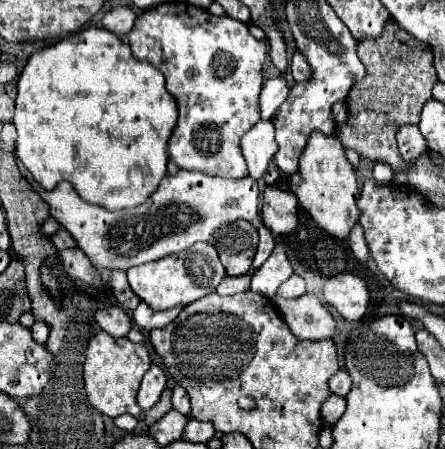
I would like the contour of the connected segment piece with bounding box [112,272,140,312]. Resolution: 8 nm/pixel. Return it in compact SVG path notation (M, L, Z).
M114 272L114 298L116 302L124 308L124 310L134 310L140 300L134 296L134 292L130 292L130 286L128 286L128 280L126 280L126 272Z

